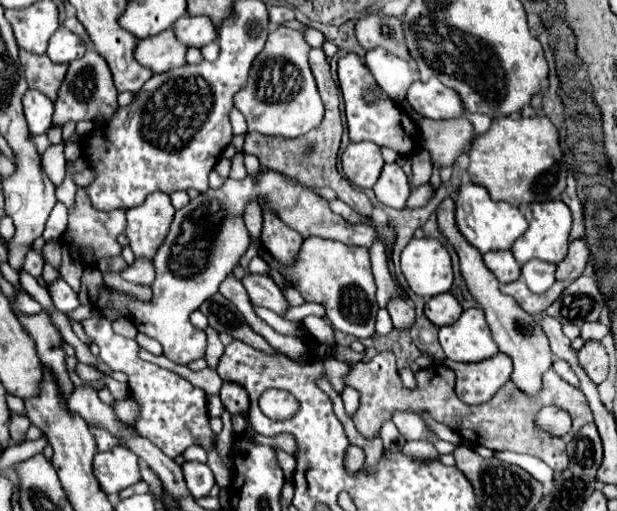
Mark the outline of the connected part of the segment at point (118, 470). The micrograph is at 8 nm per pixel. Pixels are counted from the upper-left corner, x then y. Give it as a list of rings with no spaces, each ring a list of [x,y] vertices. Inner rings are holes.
[[[115,446],[109,452],[97,452],[93,474],[105,494],[119,494],[141,480],[139,458],[123,446]]]

